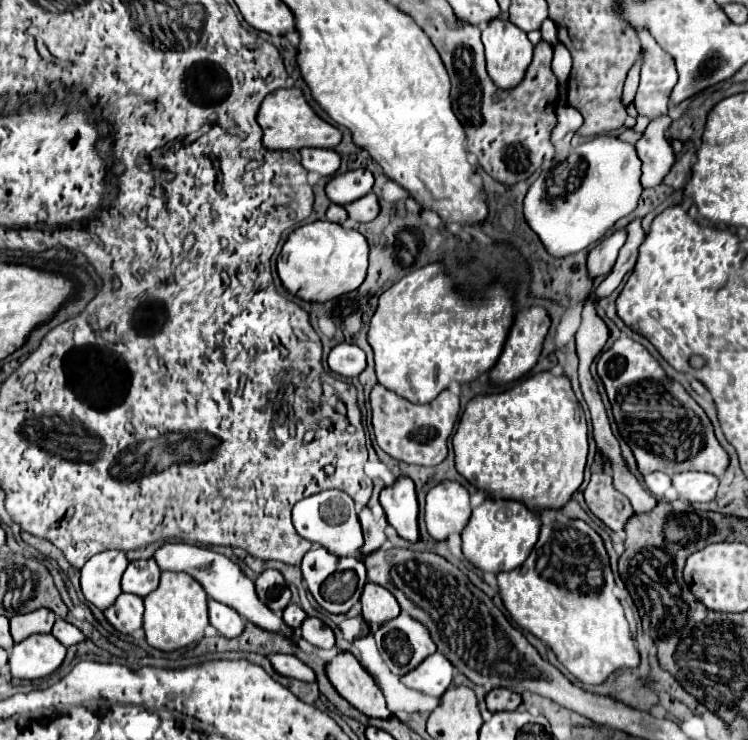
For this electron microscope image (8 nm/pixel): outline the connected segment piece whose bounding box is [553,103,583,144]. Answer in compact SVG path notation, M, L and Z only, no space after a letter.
M557 103L555 113L557 120L559 120L559 124L557 124L555 132L553 132L553 144L555 144L557 140L561 140L567 132L575 132L575 130L579 130L579 126L583 124L583 116L581 116L581 112L579 112L577 108L573 108L573 106L562 107Z

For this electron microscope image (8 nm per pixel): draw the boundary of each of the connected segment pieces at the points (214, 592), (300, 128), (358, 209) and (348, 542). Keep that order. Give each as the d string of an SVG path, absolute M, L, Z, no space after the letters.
M167 542L163 546L157 548L157 552L153 554L153 560L157 562L157 566L161 570L171 570L171 572L187 572L191 574L195 580L199 580L199 584L205 588L207 596L217 600L217 602L223 602L227 606L231 606L233 610L237 610L245 620L257 624L259 628L267 630L267 632L273 632L273 634L279 634L287 640L291 640L293 644L301 644L301 636L283 622L283 618L279 618L273 610L269 610L257 596L255 592L255 584L251 578L247 578L241 568L231 562L227 556L223 554L217 554L217 552L211 552L207 548L199 548L199 546L191 546L191 544L183 544L183 542Z
M283 88L265 96L259 108L259 124L263 126L263 144L271 150L299 150L305 146L335 148L341 142L341 132L315 114L299 88Z
M369 192L367 196L363 196L363 198L359 198L359 200L351 202L351 204L345 204L343 208L347 210L351 220L355 220L355 222L371 222L379 214L379 198L373 192Z
M323 490L299 500L293 506L293 526L309 542L317 542L331 552L339 552L339 556L355 556L355 552L363 546L363 532L355 504L341 490Z

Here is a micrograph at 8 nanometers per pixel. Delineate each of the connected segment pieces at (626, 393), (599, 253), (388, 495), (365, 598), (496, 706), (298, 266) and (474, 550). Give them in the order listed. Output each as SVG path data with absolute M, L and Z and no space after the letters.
M621 336L609 350L601 352L601 356L597 360L597 374L607 390L609 402L613 406L613 416L615 416L619 434L631 446L639 472L643 476L651 474L655 470L663 470L669 476L683 472L683 470L701 470L701 472L709 472L713 476L721 476L725 472L725 468L729 464L729 456L717 442L707 414L685 392L685 388L679 382L671 380L665 374L665 370L659 366L659 362L649 354L649 350L643 344L635 342L629 336Z
M617 228L607 238L603 238L599 244L595 244L593 250L589 250L587 268L589 268L591 278L607 276L613 270L615 260L619 256L619 250L625 244L625 240L627 240L625 228Z
M399 478L393 486L381 490L379 502L385 510L387 522L397 530L397 534L409 542L419 540L417 524L417 496L415 484L409 478Z
M371 582L365 584L365 590L361 594L361 604L363 604L363 618L369 624L383 626L385 622L399 616L399 602L389 590L385 590L379 584Z
M493 688L487 698L487 710L489 712L501 712L501 710L515 710L521 704L521 696L515 692L509 692L505 688Z
M317 220L317 222L305 224L291 232L291 236L287 238L287 242L281 250L281 256L277 260L277 272L279 272L283 286L291 294L295 294L307 302L327 302L331 298L337 298L341 294L347 294L347 292L359 288L363 284L363 280L367 278L367 264L369 264L369 244L361 232L347 230L329 220Z
M485 498L479 506L473 508L467 528L461 532L463 554L477 568L493 574L501 570L513 570L527 560L531 548L537 542L539 526L541 526L539 512L527 508L527 504L519 500Z

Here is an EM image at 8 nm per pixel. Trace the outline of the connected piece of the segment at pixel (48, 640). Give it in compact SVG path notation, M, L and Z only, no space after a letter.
M33 634L13 646L9 654L9 668L15 678L35 680L49 676L59 668L67 648L51 634Z

